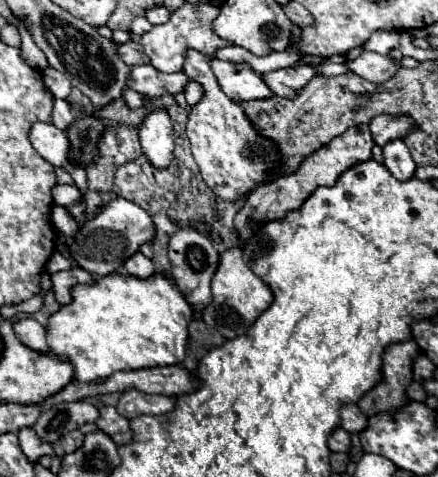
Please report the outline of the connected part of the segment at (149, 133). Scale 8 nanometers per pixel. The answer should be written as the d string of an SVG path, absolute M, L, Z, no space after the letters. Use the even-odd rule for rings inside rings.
M153 109L145 117L141 129L139 129L139 141L143 155L149 159L149 163L157 169L169 167L173 161L173 149L175 149L175 135L173 125L163 109Z

